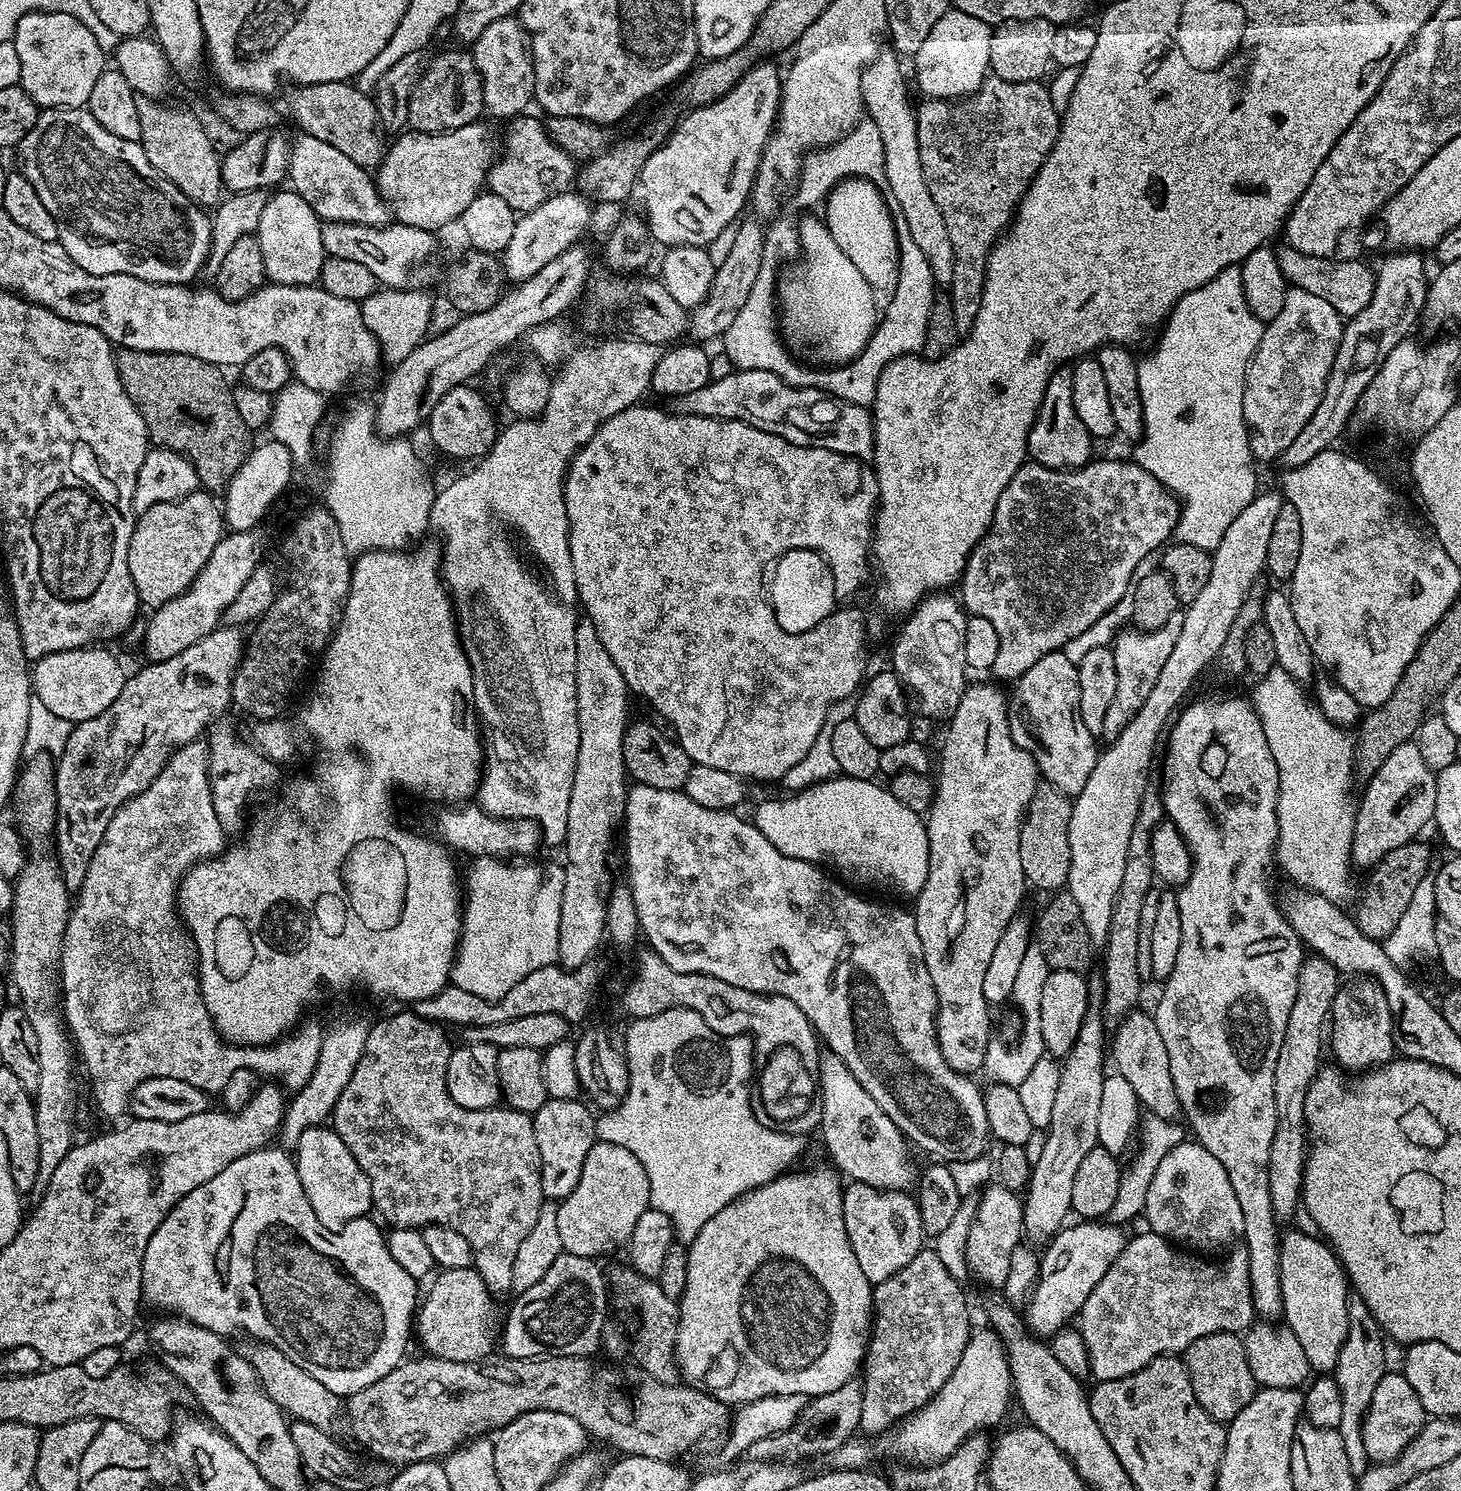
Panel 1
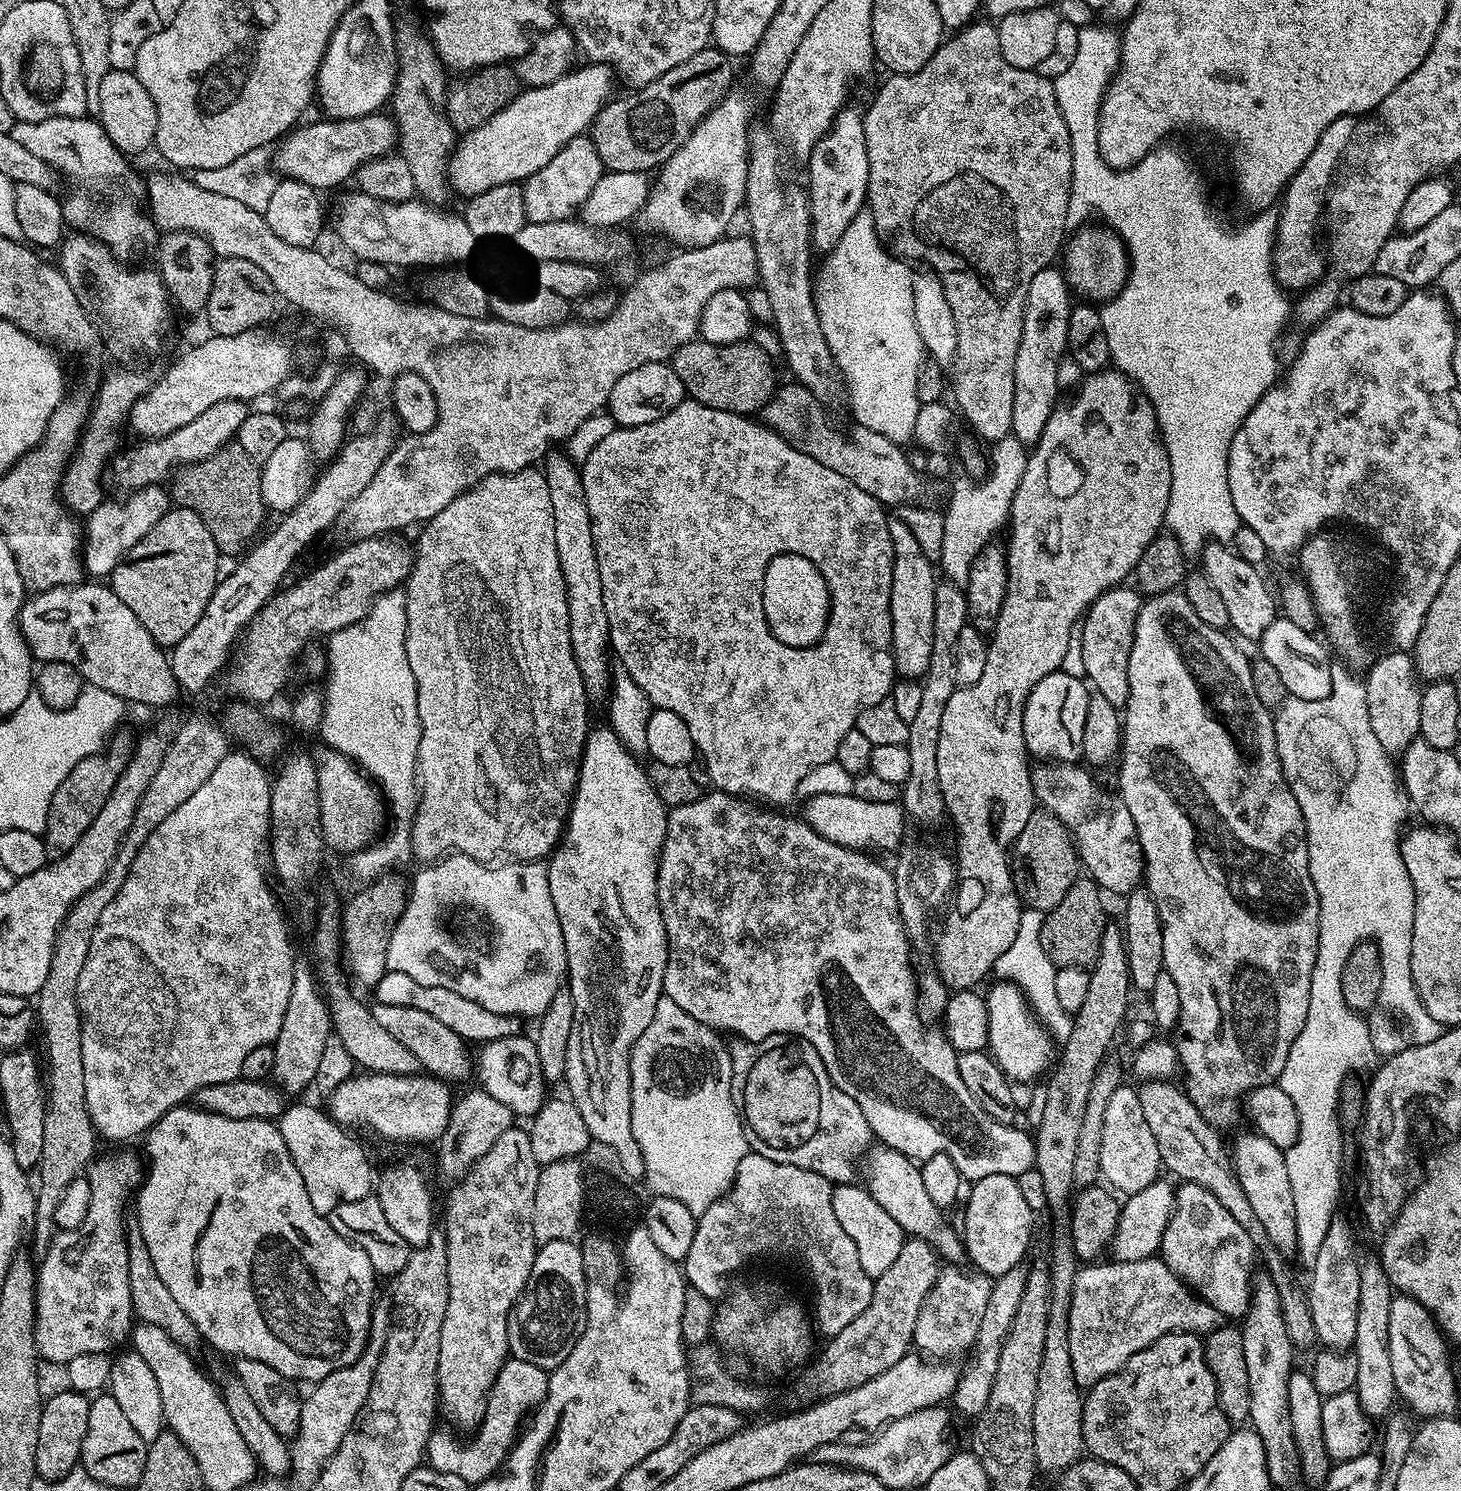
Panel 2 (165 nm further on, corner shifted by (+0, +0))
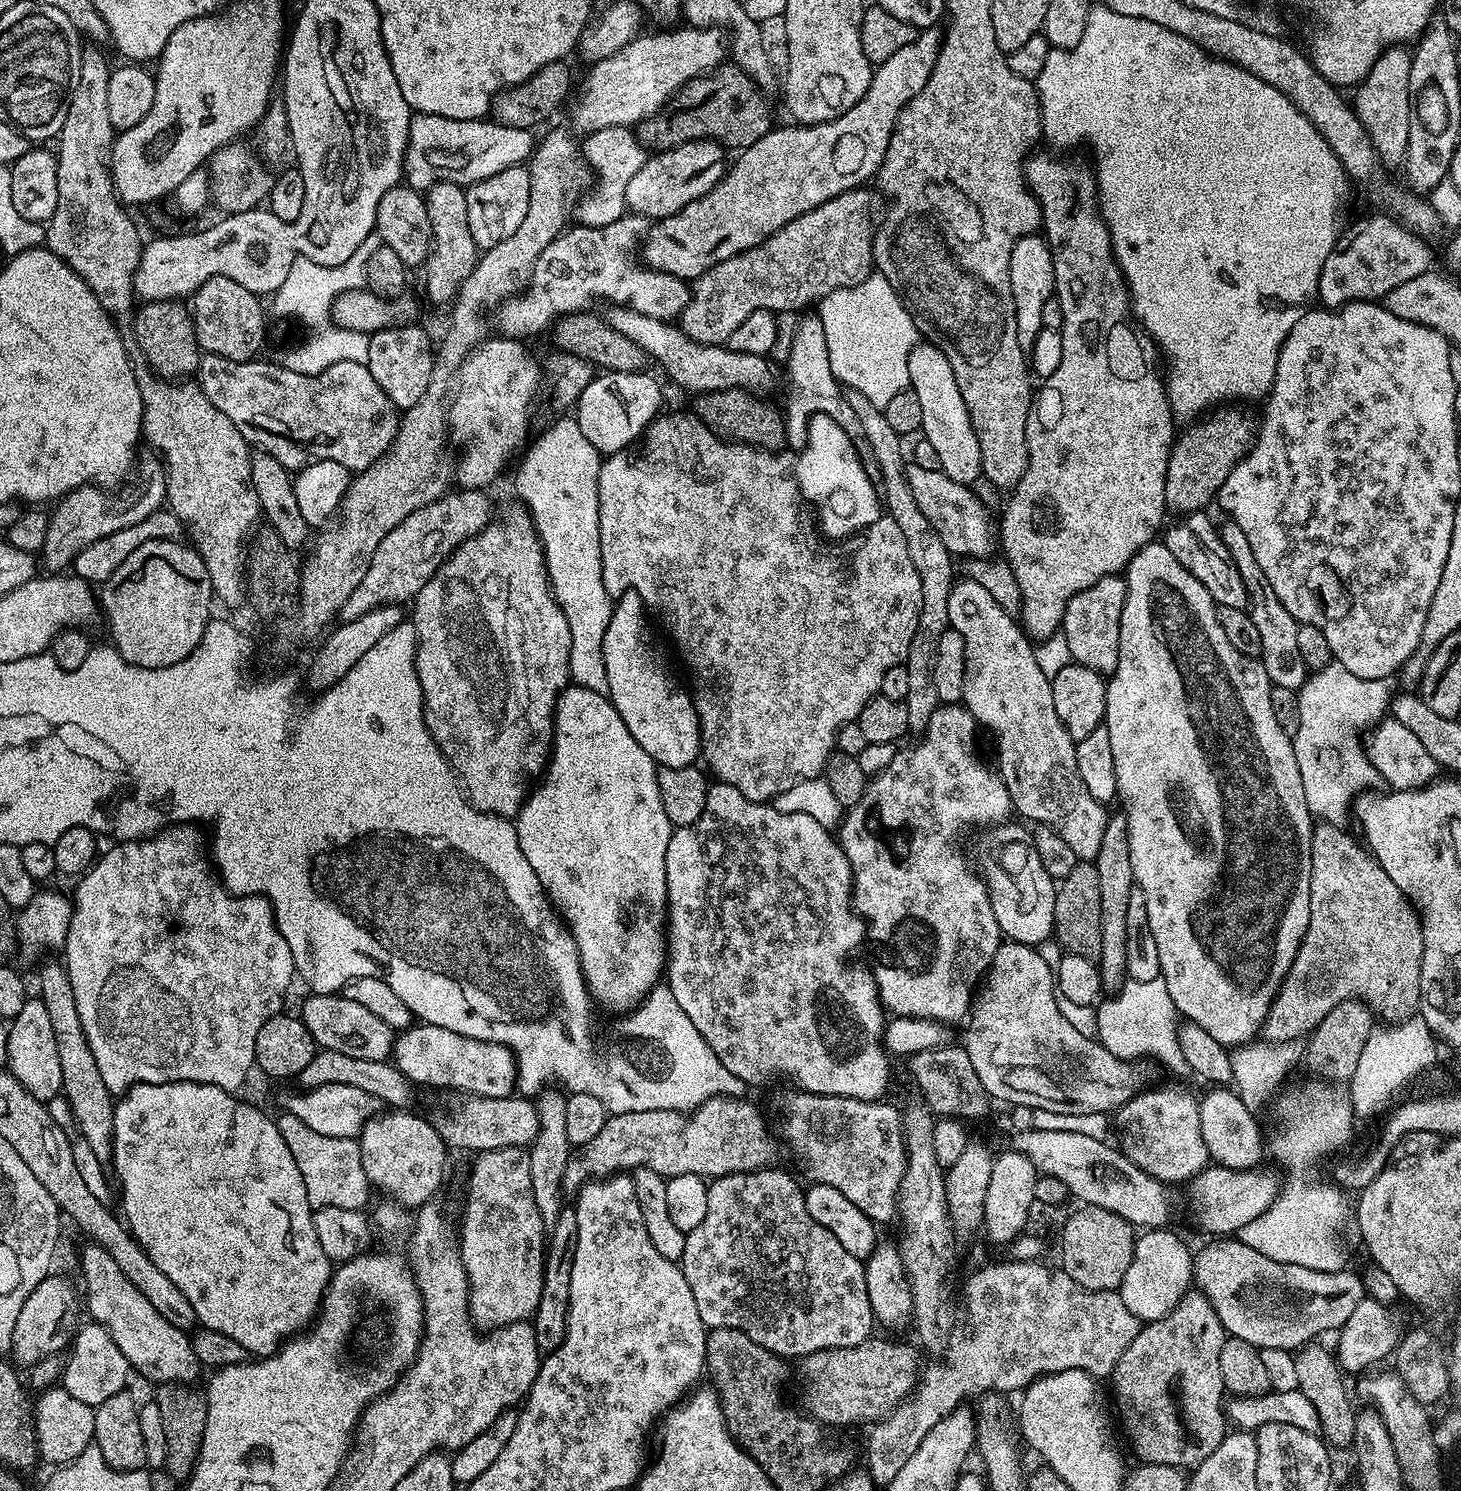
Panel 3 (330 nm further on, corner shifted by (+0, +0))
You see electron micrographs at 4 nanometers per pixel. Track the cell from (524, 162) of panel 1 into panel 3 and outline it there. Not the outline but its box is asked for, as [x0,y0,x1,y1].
[579,126,646,228]

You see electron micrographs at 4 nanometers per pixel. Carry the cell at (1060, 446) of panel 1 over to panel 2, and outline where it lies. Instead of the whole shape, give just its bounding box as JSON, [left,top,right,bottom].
[1011,267,1074,446]

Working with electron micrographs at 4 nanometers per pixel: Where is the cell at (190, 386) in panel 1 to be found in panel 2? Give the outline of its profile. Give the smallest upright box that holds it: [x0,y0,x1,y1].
[170,442,266,557]

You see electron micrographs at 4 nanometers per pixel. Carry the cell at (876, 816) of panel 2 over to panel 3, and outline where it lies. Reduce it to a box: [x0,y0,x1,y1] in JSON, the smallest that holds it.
[976,822,1058,946]

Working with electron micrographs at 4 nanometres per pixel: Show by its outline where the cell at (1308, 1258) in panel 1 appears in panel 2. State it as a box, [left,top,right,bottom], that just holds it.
[1230,1130,1298,1257]

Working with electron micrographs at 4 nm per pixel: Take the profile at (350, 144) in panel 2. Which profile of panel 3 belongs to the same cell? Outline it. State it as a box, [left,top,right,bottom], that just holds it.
[404,114,538,193]

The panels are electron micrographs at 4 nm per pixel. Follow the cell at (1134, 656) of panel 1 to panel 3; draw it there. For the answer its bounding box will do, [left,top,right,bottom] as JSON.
[1062,574,1127,674]

